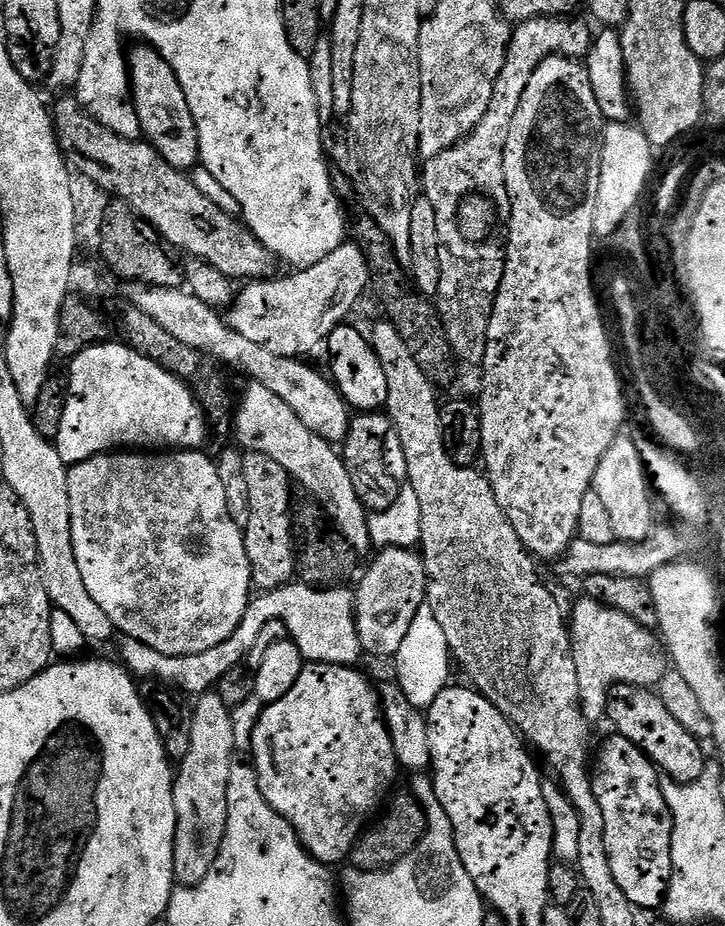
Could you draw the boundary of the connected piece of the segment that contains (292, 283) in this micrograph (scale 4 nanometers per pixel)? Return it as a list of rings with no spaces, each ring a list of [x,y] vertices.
[[[355,242],[342,243],[338,250],[326,254],[322,262],[291,274],[241,287],[227,309],[226,319],[238,334],[258,342],[258,346],[266,346],[270,354],[297,359],[307,357],[307,352],[314,351],[319,344],[321,347],[328,335],[345,323],[348,315],[353,315],[361,296],[369,291],[370,277],[364,251]]]

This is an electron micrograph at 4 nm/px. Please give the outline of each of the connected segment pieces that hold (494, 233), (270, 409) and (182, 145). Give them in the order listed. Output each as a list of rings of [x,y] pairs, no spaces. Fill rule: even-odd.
[[[539,16],[533,20],[521,20],[513,27],[512,41],[506,54],[506,62],[502,66],[502,74],[498,74],[498,82],[494,86],[494,98],[490,98],[490,106],[475,130],[463,140],[459,140],[450,150],[437,156],[427,157],[422,168],[422,196],[434,206],[438,238],[442,245],[440,254],[440,292],[434,303],[439,311],[440,320],[446,330],[446,338],[450,338],[452,353],[457,361],[468,364],[483,365],[486,354],[486,338],[490,330],[490,314],[494,310],[496,295],[504,273],[504,253],[508,247],[508,219],[510,218],[510,198],[506,194],[506,178],[504,177],[504,151],[506,138],[510,138],[510,122],[514,122],[514,114],[518,110],[518,102],[522,102],[522,93],[526,91],[526,82],[530,82],[530,74],[547,56],[561,55],[573,58],[587,57],[594,39],[593,29],[588,29],[589,21],[576,20],[566,16]]]
[[[248,382],[240,396],[240,405],[234,408],[235,443],[241,449],[258,454],[266,454],[286,470],[286,474],[297,485],[305,488],[307,495],[324,509],[328,519],[344,535],[346,542],[357,554],[371,553],[374,545],[368,529],[370,515],[364,503],[350,482],[350,474],[344,465],[344,457],[328,440],[308,429],[301,418],[284,402],[278,394],[266,390],[266,386]]]
[[[140,42],[137,48],[127,53],[126,80],[132,93],[132,105],[138,114],[140,135],[171,166],[191,170],[200,164],[198,126],[194,114],[190,114],[190,102],[186,102],[186,90],[178,82],[178,74],[150,45]]]

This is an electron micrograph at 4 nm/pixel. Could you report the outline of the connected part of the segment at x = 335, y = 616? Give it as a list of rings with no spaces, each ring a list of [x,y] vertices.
[[[289,582],[281,588],[253,595],[248,602],[246,614],[242,616],[242,622],[238,622],[238,630],[234,630],[234,634],[230,634],[226,642],[218,642],[218,646],[202,650],[202,654],[167,656],[134,638],[121,635],[118,660],[133,677],[167,684],[189,697],[199,698],[204,693],[213,691],[217,687],[216,683],[231,668],[240,668],[245,663],[247,655],[255,650],[255,642],[258,641],[262,626],[275,620],[281,620],[286,624],[289,637],[298,646],[305,661],[313,664],[352,666],[357,663],[356,659],[362,656],[356,629],[356,598],[353,589],[348,586],[312,588],[303,582]]]

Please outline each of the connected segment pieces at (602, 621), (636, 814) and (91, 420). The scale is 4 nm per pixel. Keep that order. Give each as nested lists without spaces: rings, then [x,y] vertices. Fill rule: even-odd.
[[[587,598],[570,608],[570,624],[575,631],[571,633],[574,666],[578,670],[578,690],[580,691],[580,709],[589,722],[604,720],[608,711],[608,691],[616,684],[639,684],[641,686],[659,685],[660,679],[670,671],[670,657],[662,643],[661,637],[653,629],[643,628],[634,618],[602,606]]]
[[[612,734],[612,737],[601,746],[600,753],[597,756],[595,753],[592,785],[594,786],[594,794],[598,798],[598,806],[602,806],[602,822],[604,823],[604,837],[606,838],[606,854],[610,858],[610,870],[614,873],[614,882],[618,882],[622,894],[626,894],[626,898],[632,904],[632,907],[637,910],[643,910],[643,908],[659,909],[668,899],[668,887],[672,877],[672,815],[666,806],[666,798],[660,789],[660,778],[661,773],[656,765],[649,760],[648,755],[638,746],[634,746],[634,742],[630,742],[625,736]]]
[[[112,343],[95,344],[71,357],[72,369],[66,372],[66,414],[62,414],[62,430],[58,430],[58,438],[54,441],[62,462],[69,466],[81,464],[113,450],[203,449],[208,432],[210,436],[210,424],[192,389],[179,376],[158,366],[158,362],[138,354],[127,344]]]

